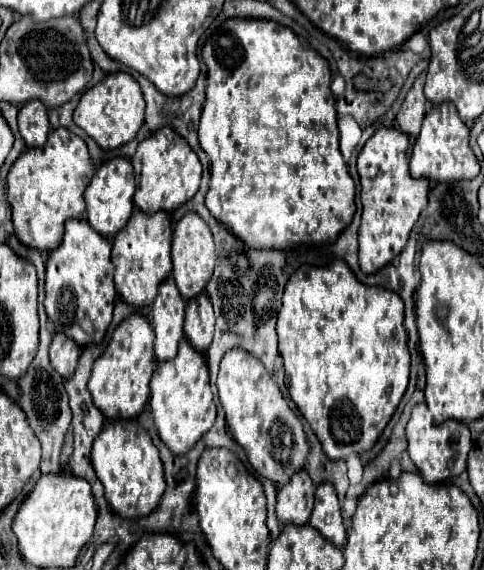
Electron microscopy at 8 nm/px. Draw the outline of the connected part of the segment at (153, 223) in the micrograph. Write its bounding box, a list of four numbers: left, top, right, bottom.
[111,209,172,307]

